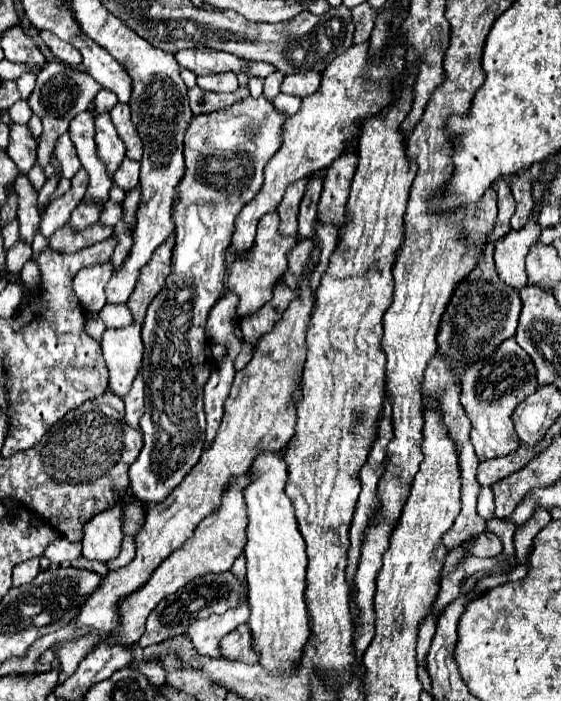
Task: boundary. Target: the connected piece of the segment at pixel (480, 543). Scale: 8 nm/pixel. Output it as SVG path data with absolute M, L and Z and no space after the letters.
M482 532L480 538L476 538L476 542L470 544L470 548L474 548L474 556L480 556L480 558L498 556L502 552L502 542L498 540L496 534Z

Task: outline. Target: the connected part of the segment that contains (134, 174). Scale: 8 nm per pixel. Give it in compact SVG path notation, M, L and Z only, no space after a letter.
M126 158L126 160L120 164L118 172L116 172L113 177L114 183L122 188L125 192L128 192L138 186L139 179L140 162L130 160L130 158Z

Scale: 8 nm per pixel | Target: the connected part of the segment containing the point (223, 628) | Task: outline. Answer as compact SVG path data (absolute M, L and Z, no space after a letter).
M242 600L236 608L230 608L224 614L212 614L206 620L192 622L188 634L194 648L200 654L216 658L220 654L220 640L224 638L224 634L248 622L248 618L250 618L250 604L248 600Z

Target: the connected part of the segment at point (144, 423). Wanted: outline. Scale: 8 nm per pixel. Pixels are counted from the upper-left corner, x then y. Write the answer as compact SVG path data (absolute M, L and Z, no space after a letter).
M264 96L258 100L246 98L234 106L210 114L194 116L184 138L184 162L186 172L176 186L176 200L172 204L172 222L176 226L176 244L172 250L172 272L166 278L164 288L152 300L142 326L144 362L142 376L146 382L146 412L140 418L140 430L144 434L144 448L138 460L130 466L130 488L136 498L146 504L164 502L176 486L184 480L188 470L198 462L204 450L206 418L204 418L204 384L212 372L212 350L206 338L204 326L208 312L222 296L226 276L226 248L234 230L234 220L240 210L258 194L262 186L262 172L268 158L280 148L280 126L284 116Z

